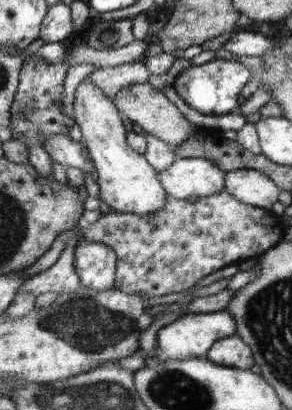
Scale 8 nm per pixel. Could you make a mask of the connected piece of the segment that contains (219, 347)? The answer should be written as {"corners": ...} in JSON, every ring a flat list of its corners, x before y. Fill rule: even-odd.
{"corners":[[237,333,218,340,204,356,226,367,250,369,256,361,253,350]]}

